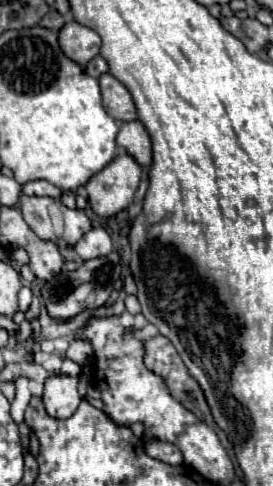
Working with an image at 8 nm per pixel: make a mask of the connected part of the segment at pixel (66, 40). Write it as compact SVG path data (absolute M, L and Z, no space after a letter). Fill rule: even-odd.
M69 21L59 31L59 45L69 59L85 67L85 63L89 63L89 59L93 59L99 53L101 39L93 29L77 21Z

